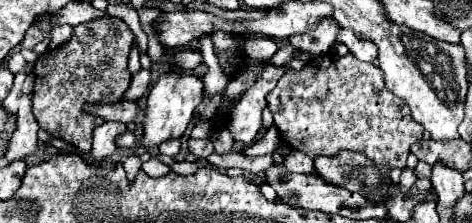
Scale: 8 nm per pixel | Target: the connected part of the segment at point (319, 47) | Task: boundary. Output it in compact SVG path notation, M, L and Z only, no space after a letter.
M327 19L327 21L321 21L319 27L309 35L293 35L289 39L289 45L299 51L305 51L309 55L323 55L329 51L329 47L335 41L335 33L339 33L339 31L341 29L339 29L337 21Z

